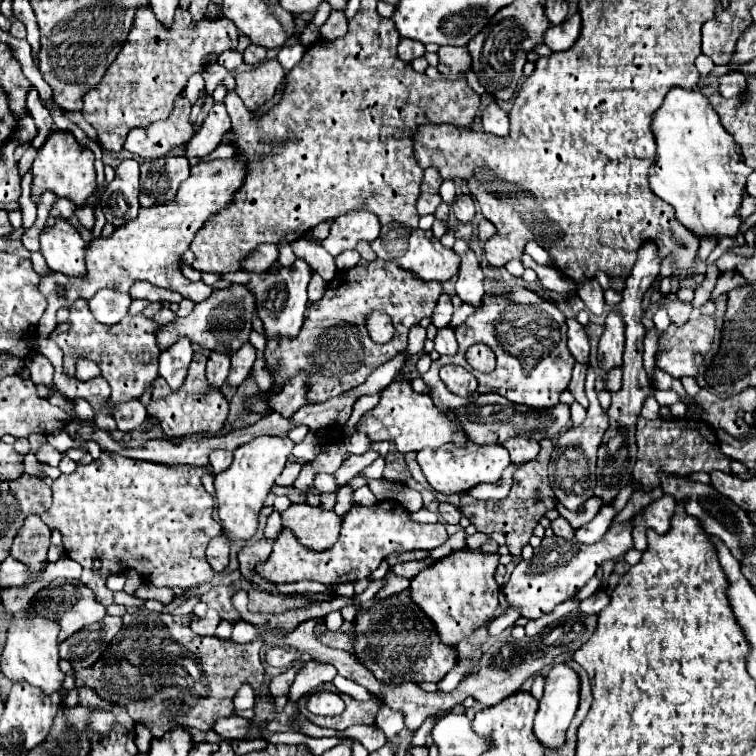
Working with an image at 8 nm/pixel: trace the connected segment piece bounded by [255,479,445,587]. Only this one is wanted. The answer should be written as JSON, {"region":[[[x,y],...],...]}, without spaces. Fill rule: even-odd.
{"region":[[[367,479],[367,485],[377,497],[377,501],[383,499],[383,502],[377,502],[371,507],[351,505],[351,509],[343,515],[341,535],[331,549],[325,549],[325,551],[307,549],[299,543],[295,533],[285,527],[277,535],[269,559],[259,563],[255,571],[263,579],[275,585],[311,579],[327,587],[333,587],[339,583],[355,583],[359,579],[369,577],[379,567],[381,559],[385,559],[393,551],[431,549],[431,547],[439,547],[445,543],[445,527],[441,523],[419,525],[407,519],[407,511],[419,511],[423,507],[423,499],[419,491],[409,489],[409,487],[395,487],[393,481],[387,481],[387,479],[379,479],[379,481]],[[385,499],[395,499],[399,502],[385,501]],[[421,529],[423,529],[423,535],[421,535]]]}

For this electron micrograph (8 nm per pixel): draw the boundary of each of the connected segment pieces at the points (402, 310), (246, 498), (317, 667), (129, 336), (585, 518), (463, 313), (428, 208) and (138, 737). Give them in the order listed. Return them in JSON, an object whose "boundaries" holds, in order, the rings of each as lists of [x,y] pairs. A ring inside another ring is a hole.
{"boundaries":[[[[361,259],[355,267],[339,271],[329,283],[325,295],[319,301],[309,303],[301,333],[297,337],[267,339],[265,369],[275,381],[281,383],[287,383],[297,373],[305,371],[309,375],[309,391],[305,393],[309,403],[323,403],[337,397],[361,385],[373,369],[403,351],[407,347],[407,333],[411,325],[417,325],[423,317],[433,315],[441,293],[443,283],[423,283],[423,279],[397,267],[397,263]],[[373,311],[383,311],[393,319],[395,335],[383,345],[375,345],[365,325],[367,315]]],[[[255,437],[233,451],[233,463],[223,473],[215,475],[217,511],[223,521],[223,531],[229,539],[249,539],[257,529],[257,515],[263,501],[283,471],[295,443],[289,437]]],[[[315,659],[307,661],[307,665],[297,673],[291,689],[289,689],[289,697],[293,701],[297,701],[299,697],[307,695],[311,689],[315,689],[317,685],[323,685],[327,681],[333,681],[333,677],[337,675],[337,669],[331,663],[319,663]]],[[[77,299],[71,305],[69,313],[71,313],[69,319],[65,323],[59,323],[49,335],[49,339],[53,339],[65,353],[67,377],[77,377],[75,363],[79,359],[91,359],[99,365],[101,375],[111,385],[111,397],[107,399],[105,409],[109,415],[113,415],[115,405],[139,399],[145,393],[145,389],[151,385],[151,381],[157,377],[159,355],[161,355],[161,349],[157,343],[157,331],[167,323],[171,323],[177,315],[171,309],[161,309],[157,311],[155,317],[135,315],[135,317],[125,317],[117,325],[103,325],[91,315],[85,299]]],[[[593,496],[591,497],[591,499],[589,499],[589,501],[585,501],[585,503],[583,503],[583,507],[581,507],[579,511],[573,512],[565,509],[565,507],[563,507],[563,505],[561,505],[561,503],[557,501],[557,499],[555,500],[555,508],[558,510],[559,514],[562,517],[569,521],[574,529],[577,529],[589,523],[589,521],[591,521],[591,519],[593,519],[593,517],[597,515],[597,513],[603,506],[602,500]]],[[[459,305],[453,313],[453,319],[451,319],[451,327],[459,327],[471,313],[475,313],[475,307],[471,305]]],[[[435,167],[425,169],[425,177],[421,183],[421,197],[417,199],[417,211],[419,215],[427,215],[427,213],[435,213],[435,209],[441,203],[441,195],[439,195],[439,185],[441,185],[441,175]]],[[[135,723],[135,743],[139,747],[139,753],[147,753],[151,743],[151,731],[143,723]]]]}

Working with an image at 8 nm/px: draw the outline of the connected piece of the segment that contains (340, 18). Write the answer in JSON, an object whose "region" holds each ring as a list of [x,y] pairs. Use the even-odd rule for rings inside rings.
{"region":[[[333,9],[329,19],[321,25],[319,35],[325,39],[335,39],[335,37],[341,37],[345,29],[347,29],[347,17],[343,15],[343,9]]]}

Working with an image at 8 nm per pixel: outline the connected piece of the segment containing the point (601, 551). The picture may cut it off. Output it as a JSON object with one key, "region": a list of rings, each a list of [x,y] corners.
{"region":[[[631,523],[611,525],[605,537],[599,543],[583,545],[575,539],[561,539],[561,537],[545,537],[541,545],[535,549],[533,559],[521,561],[513,569],[507,585],[503,587],[503,595],[509,607],[517,607],[523,617],[539,619],[545,613],[551,613],[559,603],[573,599],[577,591],[595,575],[597,567],[607,559],[621,557],[627,549],[633,547],[631,539]]]}

